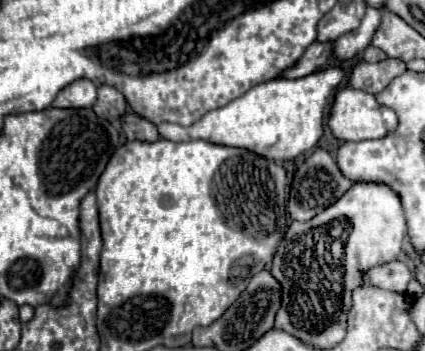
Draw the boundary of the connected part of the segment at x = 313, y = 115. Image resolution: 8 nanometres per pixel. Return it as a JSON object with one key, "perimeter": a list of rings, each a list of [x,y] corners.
{"perimeter":[[[329,68],[309,74],[297,80],[275,78],[257,84],[247,94],[239,96],[231,104],[207,112],[191,126],[179,126],[163,122],[159,134],[165,140],[189,142],[189,140],[213,140],[213,144],[225,144],[233,148],[249,148],[267,160],[293,160],[299,154],[313,150],[323,134],[323,110],[343,80],[341,68]]]}

